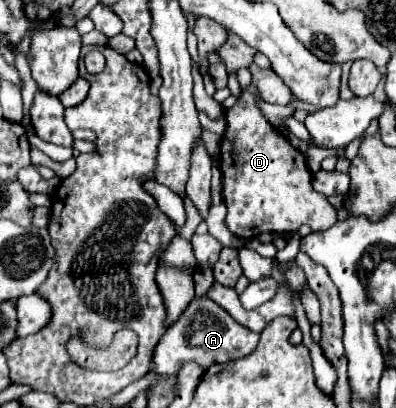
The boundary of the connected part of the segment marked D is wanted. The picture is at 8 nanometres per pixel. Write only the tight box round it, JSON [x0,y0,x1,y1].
[220,94,338,240]

